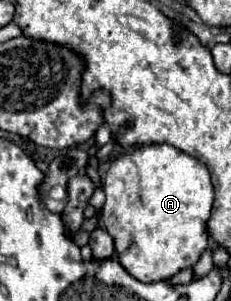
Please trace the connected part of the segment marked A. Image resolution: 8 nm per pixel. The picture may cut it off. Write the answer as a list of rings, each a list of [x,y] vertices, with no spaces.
[[[161,143],[161,145],[143,145],[135,147],[131,153],[123,153],[117,157],[105,177],[105,207],[103,207],[103,225],[105,231],[115,241],[115,253],[119,263],[131,273],[135,279],[143,283],[167,281],[177,275],[181,269],[193,267],[201,253],[207,249],[207,217],[211,213],[213,203],[213,185],[209,179],[207,167],[187,155],[185,151]]]

